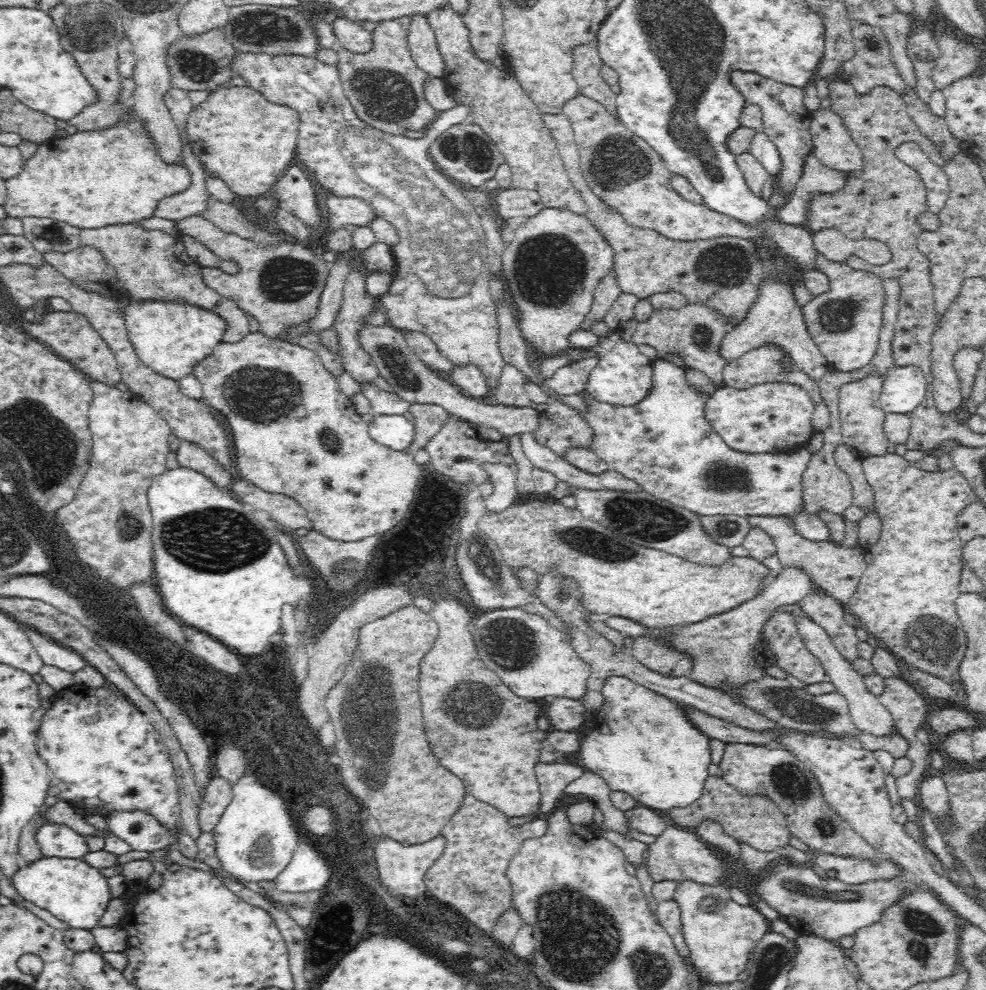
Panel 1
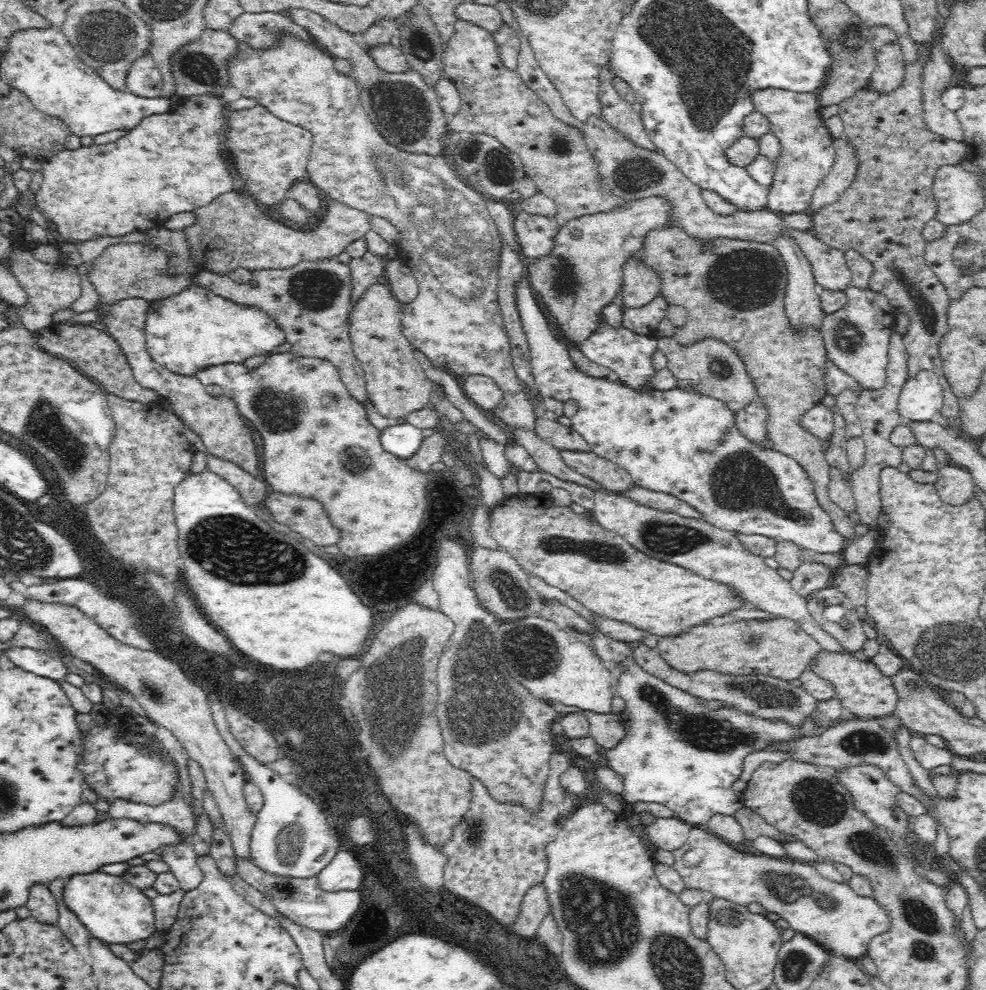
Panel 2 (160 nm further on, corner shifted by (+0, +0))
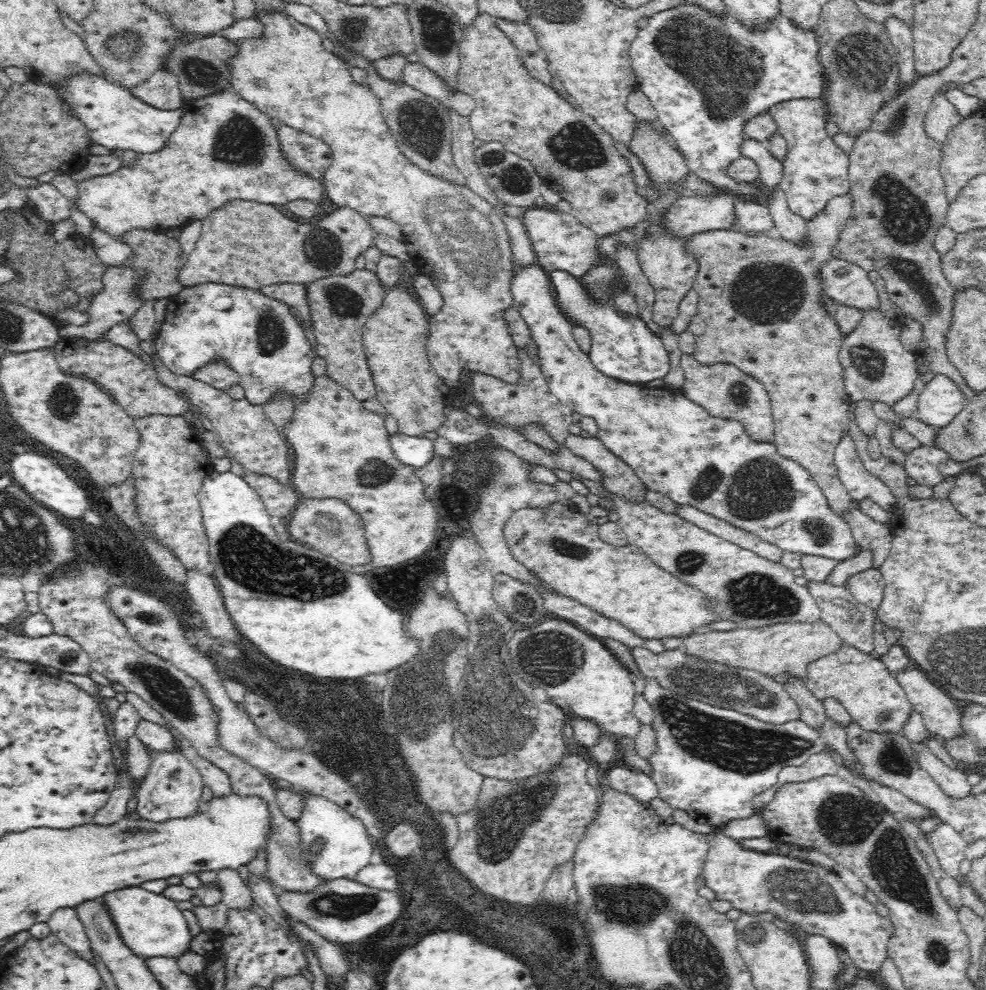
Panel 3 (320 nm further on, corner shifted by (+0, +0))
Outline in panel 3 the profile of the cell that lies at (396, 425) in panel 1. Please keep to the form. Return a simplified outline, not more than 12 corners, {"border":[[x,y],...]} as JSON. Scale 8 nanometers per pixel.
{"border":[[396,433],[391,449],[404,465],[418,468],[434,458],[424,435]]}

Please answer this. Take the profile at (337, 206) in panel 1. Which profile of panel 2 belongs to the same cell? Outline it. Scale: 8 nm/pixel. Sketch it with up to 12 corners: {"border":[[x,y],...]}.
{"border":[[220,194],[184,229],[198,270],[337,258],[371,229],[337,201],[316,230]]}

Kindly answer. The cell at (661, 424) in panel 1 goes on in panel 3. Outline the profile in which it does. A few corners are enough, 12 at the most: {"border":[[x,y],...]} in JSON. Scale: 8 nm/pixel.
{"border":[[537,264],[549,391],[646,487],[798,554],[859,546],[811,474],[683,392],[601,373]]}

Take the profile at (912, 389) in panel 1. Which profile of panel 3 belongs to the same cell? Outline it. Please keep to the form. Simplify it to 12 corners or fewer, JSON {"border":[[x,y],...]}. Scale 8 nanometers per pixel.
{"border":[[943,374],[923,384],[915,418],[945,427],[967,399]]}

